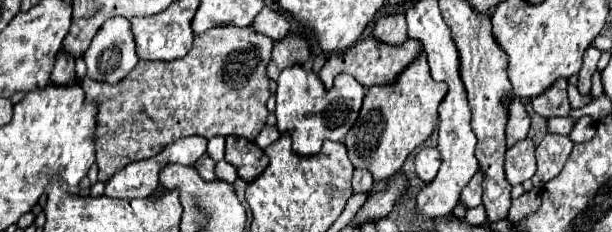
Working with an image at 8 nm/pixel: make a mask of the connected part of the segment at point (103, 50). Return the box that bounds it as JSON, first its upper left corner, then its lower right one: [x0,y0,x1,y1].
[84,16,138,84]

